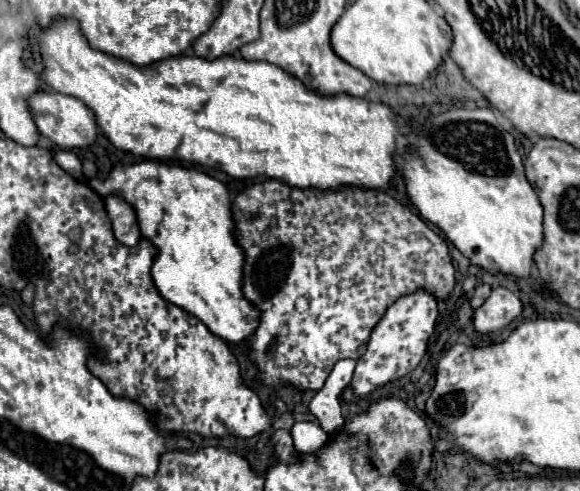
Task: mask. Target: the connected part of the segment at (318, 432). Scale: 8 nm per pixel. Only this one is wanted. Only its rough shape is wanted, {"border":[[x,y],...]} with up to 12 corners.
{"border":[[295,422],[291,438],[301,454],[317,452],[327,434],[317,422]]}

